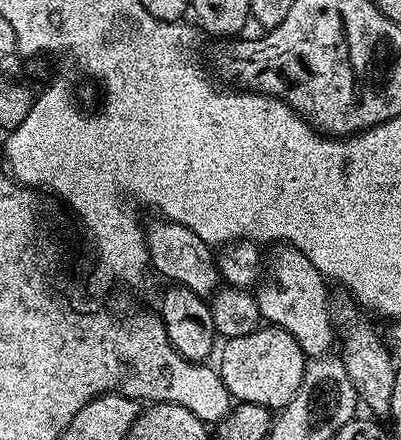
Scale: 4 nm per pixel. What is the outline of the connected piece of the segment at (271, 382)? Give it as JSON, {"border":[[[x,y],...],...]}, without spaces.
{"border":[[[262,325],[255,331],[244,333],[243,336],[227,338],[222,344],[220,347],[222,360],[216,363],[216,370],[237,402],[251,403],[269,409],[281,409],[288,405],[288,401],[292,401],[292,397],[296,397],[296,389],[300,389],[300,381],[304,381],[304,369],[308,356],[302,352],[292,333],[273,325]]]}

